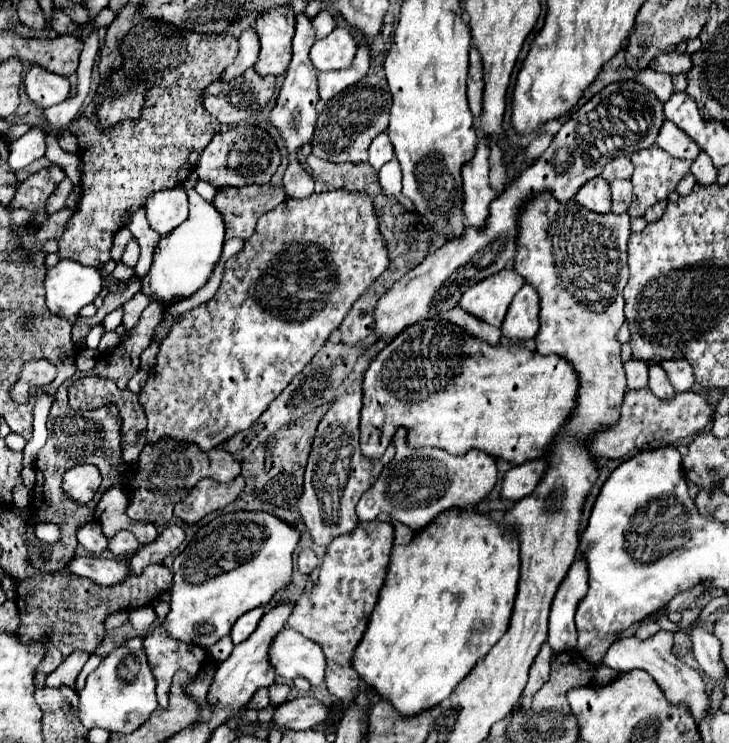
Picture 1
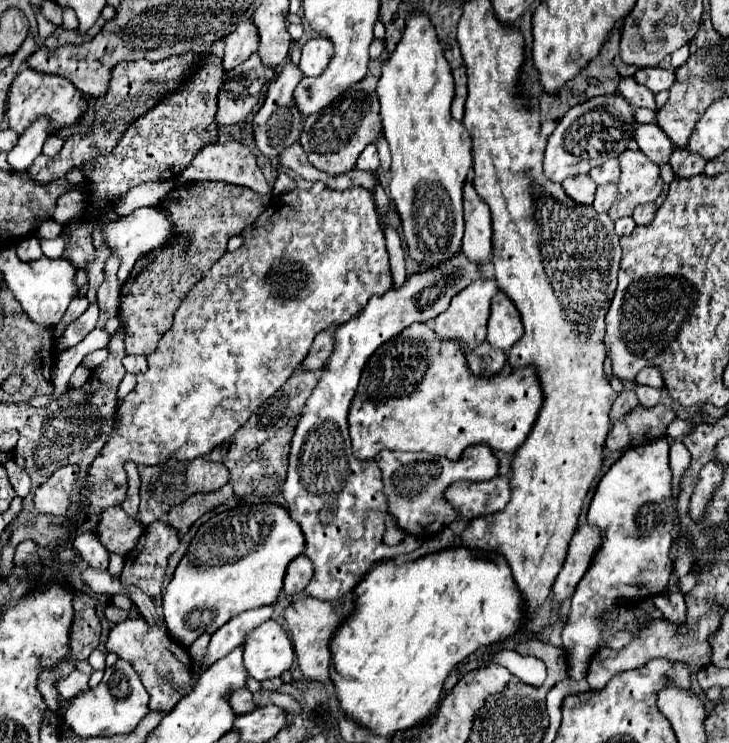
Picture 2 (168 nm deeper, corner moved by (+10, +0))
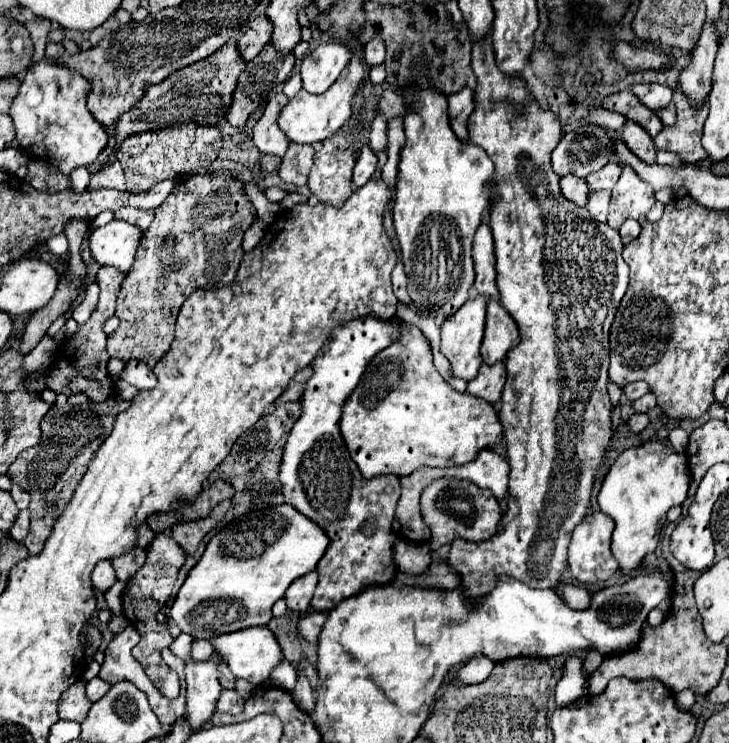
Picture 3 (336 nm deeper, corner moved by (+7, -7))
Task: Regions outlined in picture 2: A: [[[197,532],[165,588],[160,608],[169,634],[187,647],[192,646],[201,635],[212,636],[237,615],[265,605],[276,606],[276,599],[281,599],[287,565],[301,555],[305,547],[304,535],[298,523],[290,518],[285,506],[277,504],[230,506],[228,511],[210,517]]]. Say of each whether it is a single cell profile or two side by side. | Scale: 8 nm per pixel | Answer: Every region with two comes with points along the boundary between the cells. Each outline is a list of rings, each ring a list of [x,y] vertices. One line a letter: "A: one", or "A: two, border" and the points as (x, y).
A: one

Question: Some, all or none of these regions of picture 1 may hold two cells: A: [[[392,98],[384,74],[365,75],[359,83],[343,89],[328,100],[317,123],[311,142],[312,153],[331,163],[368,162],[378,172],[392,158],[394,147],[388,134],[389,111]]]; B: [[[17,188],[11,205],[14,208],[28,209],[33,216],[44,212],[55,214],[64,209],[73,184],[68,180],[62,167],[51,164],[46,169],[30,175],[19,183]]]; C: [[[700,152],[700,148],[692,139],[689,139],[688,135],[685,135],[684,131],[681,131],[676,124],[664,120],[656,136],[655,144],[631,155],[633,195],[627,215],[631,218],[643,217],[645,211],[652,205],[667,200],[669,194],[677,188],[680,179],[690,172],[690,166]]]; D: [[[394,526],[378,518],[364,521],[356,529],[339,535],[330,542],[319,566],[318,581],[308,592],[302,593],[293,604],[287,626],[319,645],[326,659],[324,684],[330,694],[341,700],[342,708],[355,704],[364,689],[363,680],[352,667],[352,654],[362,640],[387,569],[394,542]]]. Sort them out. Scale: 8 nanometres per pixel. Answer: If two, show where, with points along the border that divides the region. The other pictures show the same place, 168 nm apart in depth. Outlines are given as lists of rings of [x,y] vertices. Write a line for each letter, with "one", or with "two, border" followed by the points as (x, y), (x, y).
A: two, border (384, 132), (378, 134), (371, 141), (368, 148), (367, 161)
B: two, border (66, 178), (45, 199), (45, 211)
C: two, border (654, 144), (672, 156), (686, 158), (692, 162)
D: one

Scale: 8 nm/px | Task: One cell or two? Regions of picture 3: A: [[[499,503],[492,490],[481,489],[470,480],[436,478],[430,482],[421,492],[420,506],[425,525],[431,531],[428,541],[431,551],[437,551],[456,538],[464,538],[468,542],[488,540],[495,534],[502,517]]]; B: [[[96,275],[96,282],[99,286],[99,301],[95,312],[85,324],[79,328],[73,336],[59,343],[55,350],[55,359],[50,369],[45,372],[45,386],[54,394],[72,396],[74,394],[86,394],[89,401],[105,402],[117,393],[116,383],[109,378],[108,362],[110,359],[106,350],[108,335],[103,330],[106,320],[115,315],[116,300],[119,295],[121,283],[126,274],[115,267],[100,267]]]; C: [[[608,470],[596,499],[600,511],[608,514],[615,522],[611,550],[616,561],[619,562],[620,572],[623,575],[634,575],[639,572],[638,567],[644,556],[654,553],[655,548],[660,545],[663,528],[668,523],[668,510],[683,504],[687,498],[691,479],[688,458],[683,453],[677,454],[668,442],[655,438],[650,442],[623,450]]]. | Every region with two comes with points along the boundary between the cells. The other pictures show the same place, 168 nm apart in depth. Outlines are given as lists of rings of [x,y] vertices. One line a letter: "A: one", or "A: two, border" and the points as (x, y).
A: one
B: one
C: one

